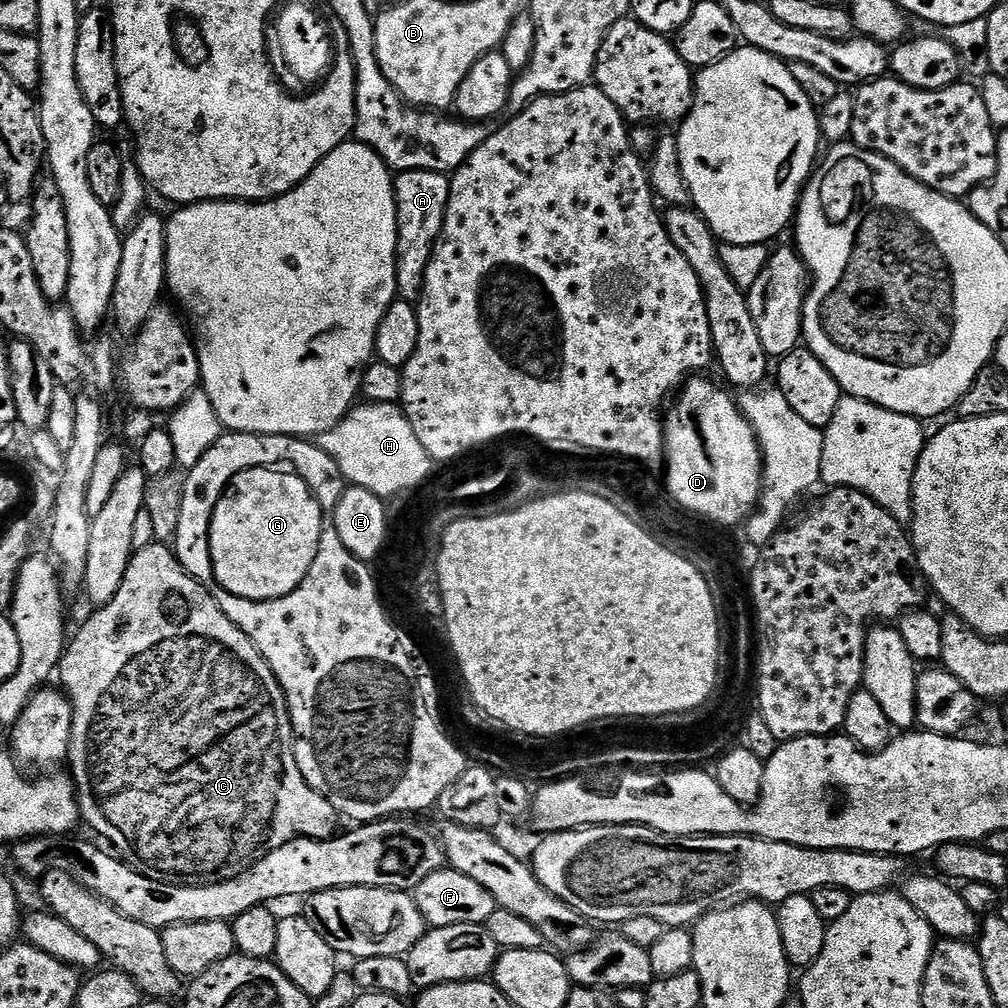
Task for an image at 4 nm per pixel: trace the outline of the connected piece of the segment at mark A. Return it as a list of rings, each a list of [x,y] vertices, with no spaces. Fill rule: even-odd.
[[[410,170],[395,177],[398,246],[396,247],[396,295],[401,300],[419,301],[424,289],[426,266],[446,218],[450,180],[443,172]]]

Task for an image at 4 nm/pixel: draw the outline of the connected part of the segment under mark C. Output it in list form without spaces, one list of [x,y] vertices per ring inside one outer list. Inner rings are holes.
[[[153,542],[145,548],[135,549],[126,578],[122,586],[118,586],[118,594],[114,594],[109,604],[97,607],[95,611],[77,632],[75,629],[74,639],[65,647],[58,680],[72,702],[74,726],[68,760],[72,764],[70,775],[76,786],[76,797],[80,800],[82,820],[101,836],[101,841],[109,840],[121,857],[143,866],[149,873],[164,878],[183,878],[193,884],[217,884],[248,872],[252,865],[266,858],[266,854],[278,850],[278,846],[286,846],[286,842],[297,838],[331,840],[337,835],[339,828],[336,827],[342,823],[340,813],[326,796],[308,785],[306,778],[302,778],[302,770],[298,770],[288,697],[278,678],[254,642],[250,642],[248,636],[226,618],[211,591],[182,567],[167,543]]]

